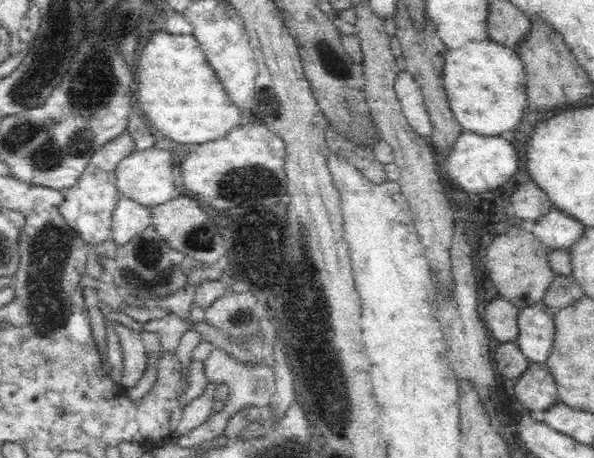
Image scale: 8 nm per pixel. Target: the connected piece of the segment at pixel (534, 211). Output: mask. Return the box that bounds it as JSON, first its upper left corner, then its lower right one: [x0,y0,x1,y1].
[510,182,552,222]

